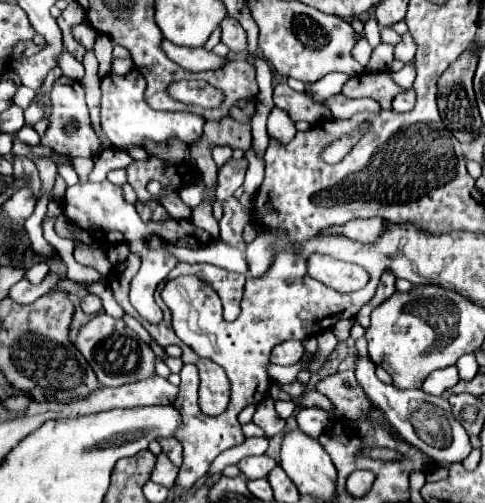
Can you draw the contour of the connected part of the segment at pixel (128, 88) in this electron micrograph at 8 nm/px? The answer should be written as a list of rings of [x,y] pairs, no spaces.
[[[132,69],[128,75],[106,75],[102,77],[102,101],[100,101],[100,127],[102,133],[108,137],[112,147],[128,149],[132,145],[142,145],[144,141],[166,141],[170,137],[180,139],[186,145],[192,145],[202,137],[204,119],[194,113],[166,113],[166,111],[152,111],[144,103],[144,87],[146,79],[140,71]]]

